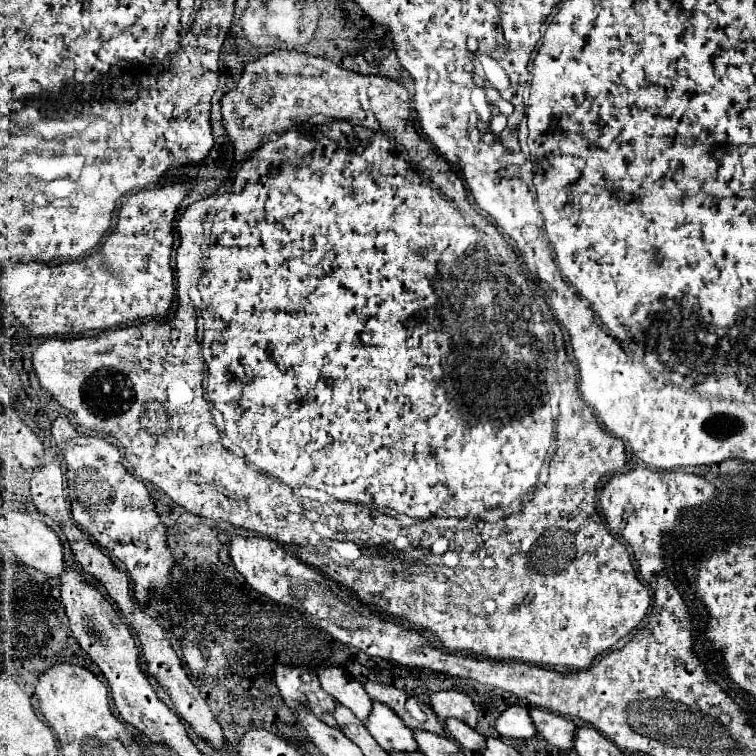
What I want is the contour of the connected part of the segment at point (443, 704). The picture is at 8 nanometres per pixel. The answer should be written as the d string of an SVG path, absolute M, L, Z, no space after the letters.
M443 690L443 692L435 692L429 696L431 700L431 708L433 712L445 720L445 718L457 718L465 724L469 724L471 728L477 724L477 710L473 700L457 690Z

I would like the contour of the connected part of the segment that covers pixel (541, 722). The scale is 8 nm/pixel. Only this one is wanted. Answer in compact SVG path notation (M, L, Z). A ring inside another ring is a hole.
M531 708L529 710L529 716L537 728L537 734L547 740L549 744L561 748L561 750L567 750L571 748L573 744L573 732L575 732L575 724L573 720L569 718L563 718L563 716L557 716L553 712L545 712L545 710L539 710L539 708Z

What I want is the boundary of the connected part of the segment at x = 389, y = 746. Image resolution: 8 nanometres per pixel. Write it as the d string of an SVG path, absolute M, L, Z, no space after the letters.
M373 702L373 710L365 720L365 728L369 734L377 740L377 744L385 750L401 750L401 752L411 752L417 750L417 742L413 740L413 734L385 704Z

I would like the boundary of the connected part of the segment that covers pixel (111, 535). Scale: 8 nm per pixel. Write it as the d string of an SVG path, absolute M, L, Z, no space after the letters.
M59 416L51 430L59 450L67 456L73 520L83 526L101 548L107 548L107 552L125 562L135 584L135 598L141 602L149 600L153 592L159 592L169 584L171 552L166 542L168 532L155 512L145 484L125 470L119 448L103 436L79 432L67 416Z

